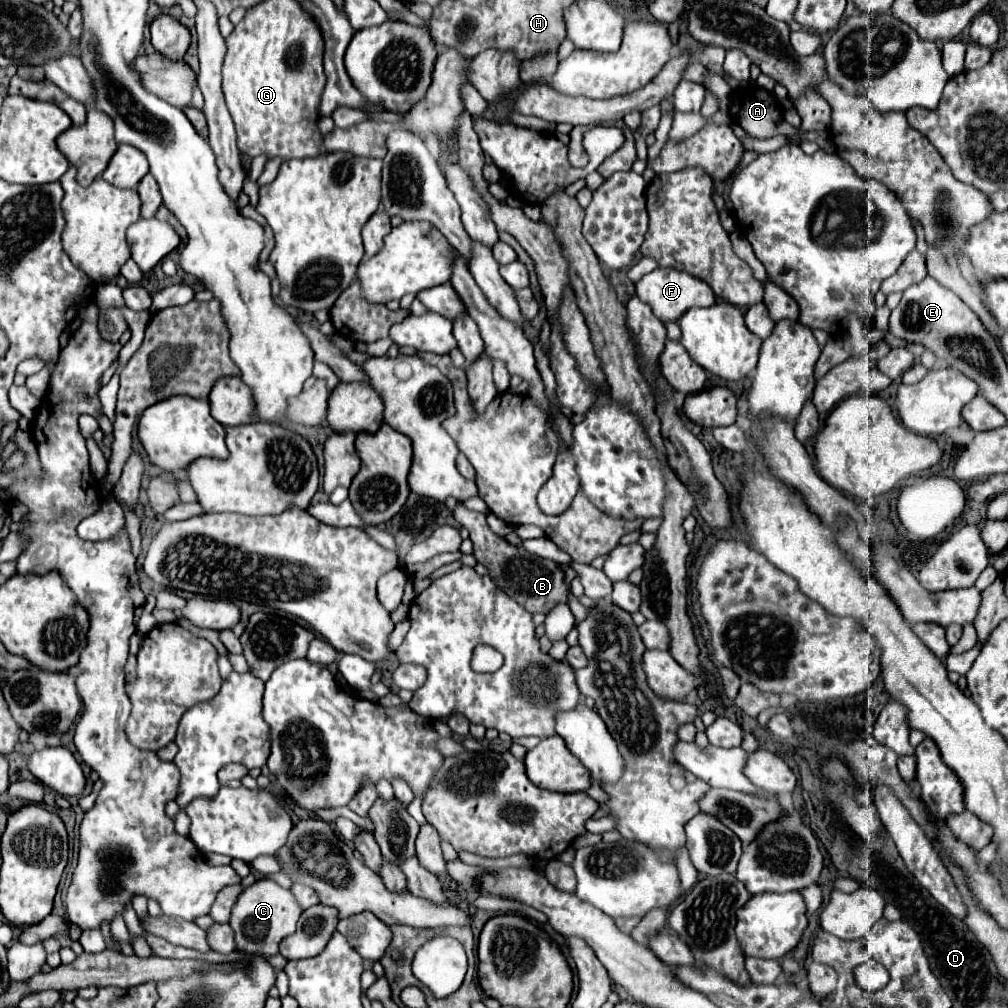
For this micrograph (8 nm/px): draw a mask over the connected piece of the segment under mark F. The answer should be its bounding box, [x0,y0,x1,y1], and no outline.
[636,267,716,323]

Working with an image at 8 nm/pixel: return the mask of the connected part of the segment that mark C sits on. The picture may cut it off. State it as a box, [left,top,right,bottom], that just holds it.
[230,879,302,955]

